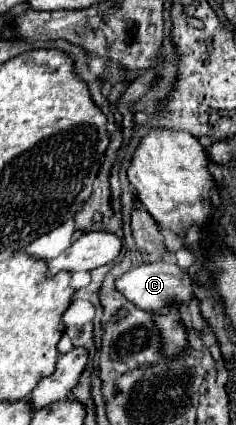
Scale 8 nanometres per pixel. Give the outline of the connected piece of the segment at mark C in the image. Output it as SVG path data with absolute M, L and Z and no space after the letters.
M173 260L145 262L137 268L131 268L129 272L125 272L123 276L119 276L115 280L115 290L119 290L119 294L123 294L125 300L129 300L131 304L135 304L137 308L147 310L147 312L159 312L159 310L167 308L169 304L189 304L191 296L193 296L193 286L191 286L189 274L181 272Z

